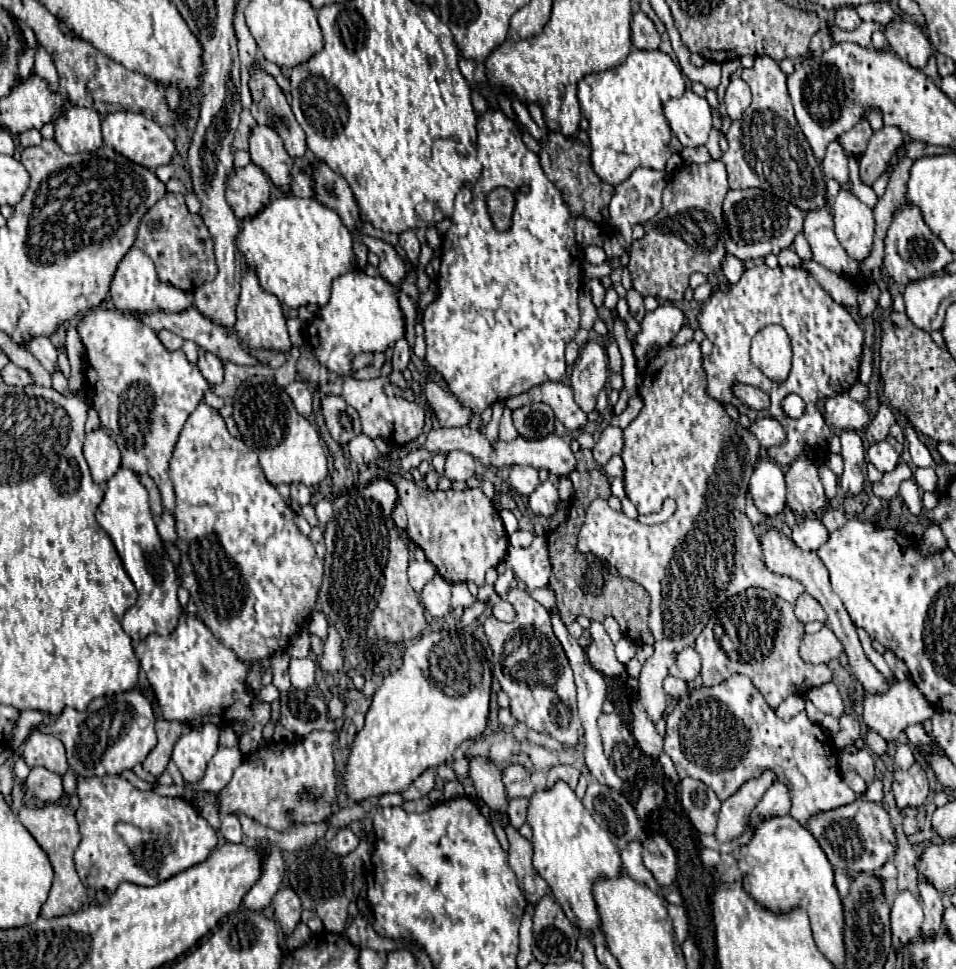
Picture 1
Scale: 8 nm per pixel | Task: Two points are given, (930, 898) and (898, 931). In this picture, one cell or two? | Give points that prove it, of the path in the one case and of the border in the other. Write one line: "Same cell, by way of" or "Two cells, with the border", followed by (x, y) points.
Two cells, with the border (918, 896), (920, 898), (924, 910), (924, 922), (921, 928), (920, 935)

